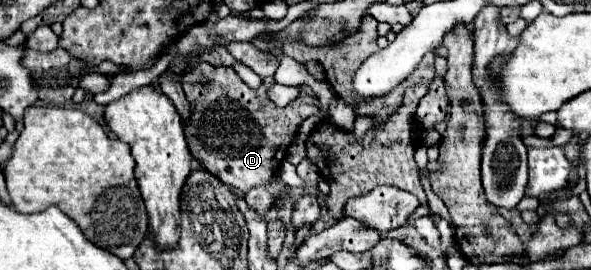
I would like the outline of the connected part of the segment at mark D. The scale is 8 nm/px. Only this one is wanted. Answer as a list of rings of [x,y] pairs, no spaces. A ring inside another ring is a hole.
[[[199,63],[189,71],[189,89],[185,89],[191,103],[189,133],[185,133],[189,149],[209,173],[243,195],[253,187],[271,181],[273,171],[275,175],[279,173],[277,169],[281,167],[299,125],[321,107],[315,97],[307,95],[305,85],[289,107],[277,107],[267,97],[273,83],[273,77],[265,77],[259,89],[251,89],[231,67],[213,67],[209,63]],[[203,79],[209,79],[209,85],[201,85]]]

